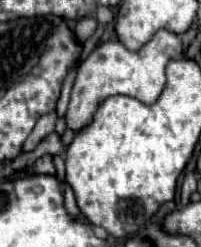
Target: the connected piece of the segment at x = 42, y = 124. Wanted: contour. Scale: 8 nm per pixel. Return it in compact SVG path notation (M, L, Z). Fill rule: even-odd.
M51 111L51 113L47 113L47 115L43 115L43 117L37 121L35 129L31 131L31 135L27 137L27 141L21 145L21 151L23 151L23 153L33 151L33 149L37 147L37 143L55 129L55 121L57 121L57 111Z

